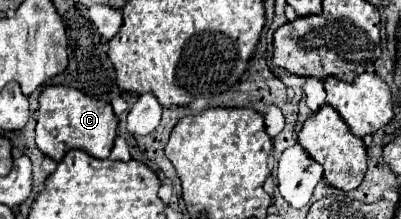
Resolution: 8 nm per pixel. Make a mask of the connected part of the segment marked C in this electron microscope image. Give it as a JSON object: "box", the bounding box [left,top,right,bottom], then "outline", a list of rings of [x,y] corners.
{"box":[36,86,118,162],"outline":[[[46,86],[40,94],[36,118],[36,144],[52,160],[60,162],[70,148],[80,148],[94,158],[108,158],[114,146],[118,118],[108,102],[94,100],[68,86]]]}

